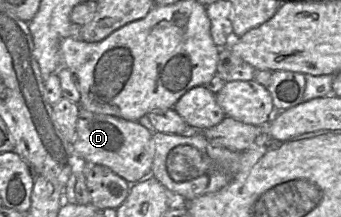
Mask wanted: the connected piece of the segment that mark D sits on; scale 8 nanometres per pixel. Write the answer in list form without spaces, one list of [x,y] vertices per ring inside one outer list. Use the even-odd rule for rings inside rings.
[[[81,110],[76,124],[73,151],[90,165],[100,164],[127,180],[131,185],[152,174],[153,133],[138,121]]]

